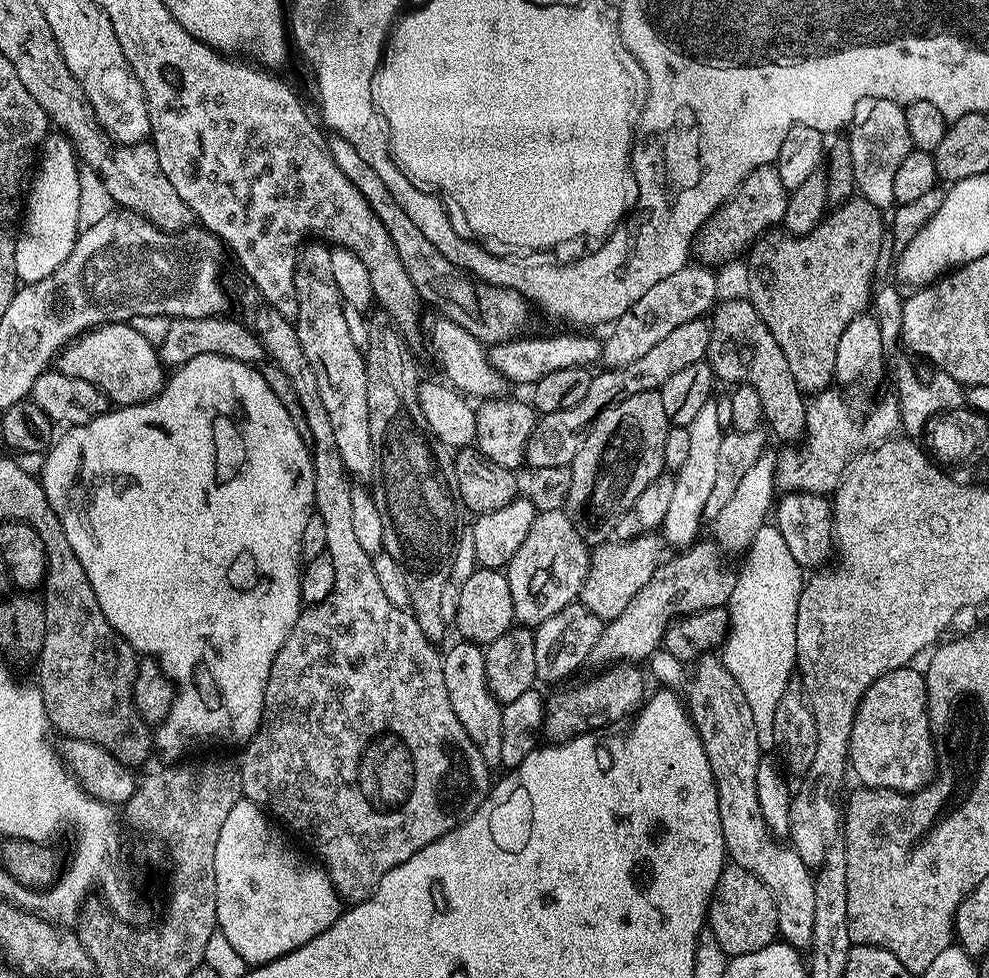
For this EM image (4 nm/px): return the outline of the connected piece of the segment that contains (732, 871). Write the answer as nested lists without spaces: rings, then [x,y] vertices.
[[[734,863],[724,867],[712,896],[712,905],[708,907],[706,921],[711,939],[718,942],[720,949],[730,958],[762,950],[762,946],[777,939],[777,922],[776,899],[772,897],[772,891],[757,876],[750,874],[750,870]]]

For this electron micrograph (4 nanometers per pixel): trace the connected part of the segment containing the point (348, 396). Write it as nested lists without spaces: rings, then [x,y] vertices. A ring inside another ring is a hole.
[[[309,243],[299,253],[294,286],[298,298],[298,314],[294,321],[298,342],[302,342],[302,350],[314,370],[314,378],[318,378],[318,394],[322,398],[322,406],[326,406],[326,414],[330,414],[338,454],[342,454],[349,477],[356,479],[357,476],[364,480],[368,476],[369,479],[376,471],[376,459],[370,442],[364,353],[354,346],[346,324],[346,305],[338,290],[338,282],[334,282],[327,243]]]

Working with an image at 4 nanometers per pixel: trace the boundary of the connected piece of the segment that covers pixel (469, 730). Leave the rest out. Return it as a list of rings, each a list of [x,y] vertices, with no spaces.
[[[461,639],[447,653],[443,653],[442,674],[446,678],[446,694],[450,694],[450,706],[458,714],[458,722],[466,726],[466,734],[478,746],[478,754],[489,766],[500,764],[502,758],[502,714],[501,704],[496,701],[486,682],[486,658],[484,648],[471,640]]]

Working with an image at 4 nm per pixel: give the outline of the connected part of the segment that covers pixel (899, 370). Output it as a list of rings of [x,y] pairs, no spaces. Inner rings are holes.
[[[880,283],[873,291],[872,312],[877,317],[882,335],[882,346],[885,348],[886,363],[888,368],[893,372],[894,386],[896,388],[896,401],[900,408],[900,421],[903,433],[908,436],[918,436],[923,433],[926,421],[930,419],[931,412],[937,408],[944,407],[946,410],[958,409],[965,407],[967,395],[963,385],[960,385],[956,379],[951,378],[950,374],[942,371],[935,371],[934,378],[928,382],[921,382],[919,376],[910,367],[911,359],[907,356],[897,358],[895,354],[897,348],[901,345],[902,330],[902,310],[904,309],[904,298],[890,284]]]

